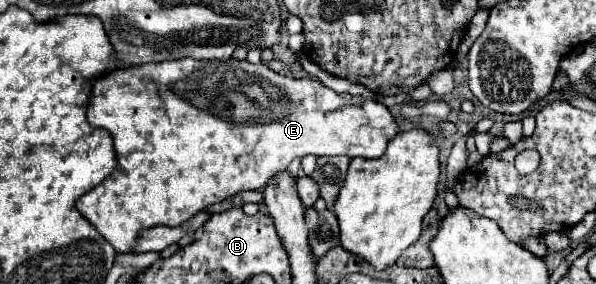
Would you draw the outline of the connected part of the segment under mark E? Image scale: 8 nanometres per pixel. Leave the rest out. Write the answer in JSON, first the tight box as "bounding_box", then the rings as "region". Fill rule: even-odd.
{"bounding_box":[76,57,400,253],"region":[[[184,57],[184,59],[176,59],[176,61],[162,61],[162,63],[146,63],[146,65],[138,65],[138,67],[118,67],[112,69],[110,73],[104,73],[102,77],[98,77],[92,85],[92,93],[90,93],[90,101],[88,101],[88,111],[86,117],[90,121],[90,125],[96,125],[96,129],[106,129],[112,139],[114,139],[114,151],[116,151],[116,169],[114,173],[110,173],[110,177],[106,177],[100,185],[96,185],[92,191],[88,191],[86,195],[82,195],[76,201],[76,209],[98,229],[98,233],[118,251],[118,253],[128,253],[134,243],[136,237],[140,233],[140,229],[148,229],[154,225],[166,225],[166,227],[178,227],[184,221],[188,221],[190,217],[194,217],[198,211],[202,211],[204,207],[210,207],[218,201],[224,201],[240,191],[254,191],[254,189],[262,189],[276,173],[284,171],[292,159],[296,157],[304,157],[308,153],[312,155],[346,155],[350,159],[354,157],[366,157],[366,159],[378,159],[382,157],[382,153],[386,151],[386,145],[390,139],[394,139],[400,133],[400,127],[394,119],[394,115],[388,111],[388,107],[384,107],[380,101],[374,99],[364,99],[358,95],[350,95],[350,93],[336,93],[328,87],[324,87],[318,79],[292,79],[292,77],[282,77],[278,73],[274,73],[266,63],[260,65],[250,65],[246,61],[236,61],[236,59],[228,59],[228,61],[198,61],[192,57]]]}

